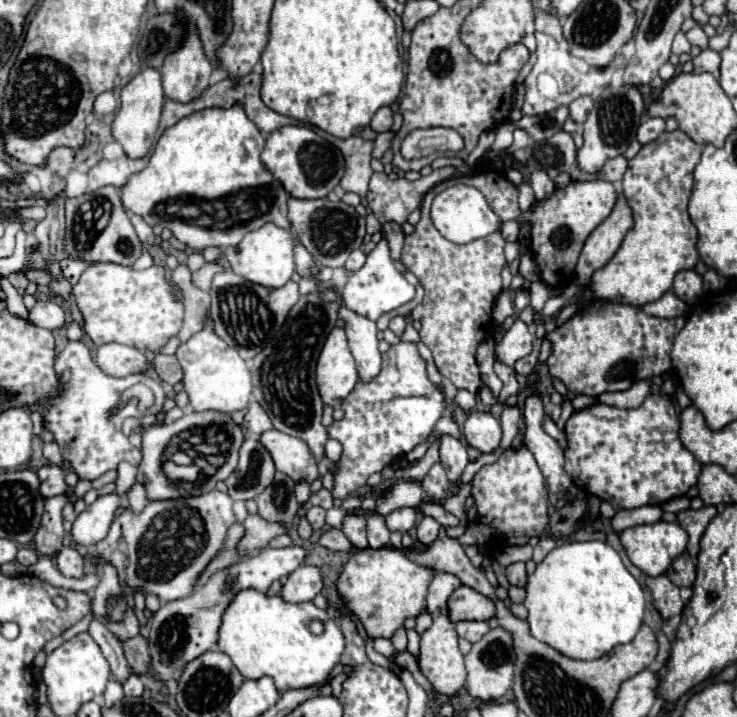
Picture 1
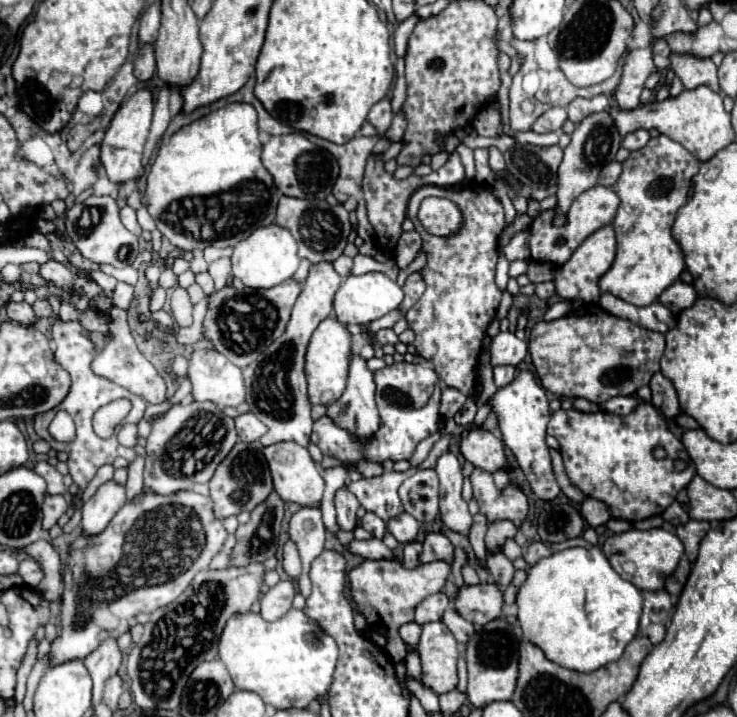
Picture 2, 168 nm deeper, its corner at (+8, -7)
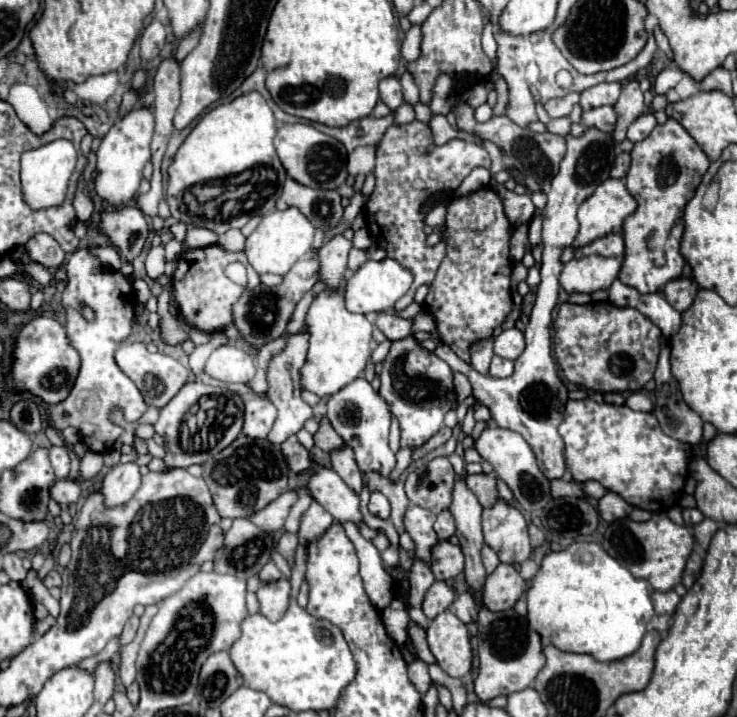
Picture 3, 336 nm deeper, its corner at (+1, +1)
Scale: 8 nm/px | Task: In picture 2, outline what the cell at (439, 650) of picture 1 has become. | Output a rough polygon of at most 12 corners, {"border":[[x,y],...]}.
{"border":[[441,621],[417,645],[421,683],[437,695],[457,687],[457,641]]}

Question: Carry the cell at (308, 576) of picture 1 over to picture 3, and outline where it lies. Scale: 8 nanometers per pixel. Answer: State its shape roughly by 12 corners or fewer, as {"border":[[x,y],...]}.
{"border":[[290,581],[264,583],[256,591],[260,613],[278,621],[286,613]]}

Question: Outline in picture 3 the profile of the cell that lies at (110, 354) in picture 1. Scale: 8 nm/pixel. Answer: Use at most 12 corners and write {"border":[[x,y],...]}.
{"border":[[122,343],[116,363],[146,405],[164,407],[190,371],[144,343]]}

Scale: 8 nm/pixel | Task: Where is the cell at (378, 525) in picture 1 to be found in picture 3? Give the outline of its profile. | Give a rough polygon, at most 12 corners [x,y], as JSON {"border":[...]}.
{"border":[[372,491],[368,509],[380,519],[390,517],[390,503],[380,491]]}

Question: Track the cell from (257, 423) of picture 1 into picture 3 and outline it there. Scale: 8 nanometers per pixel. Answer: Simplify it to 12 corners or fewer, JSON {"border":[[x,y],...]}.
{"border":[[268,399],[246,401],[242,433],[264,439],[276,421]]}

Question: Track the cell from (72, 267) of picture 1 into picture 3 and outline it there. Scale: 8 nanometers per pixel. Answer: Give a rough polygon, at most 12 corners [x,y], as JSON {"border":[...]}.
{"border":[[144,279],[132,283],[138,303],[150,297],[150,287]]}

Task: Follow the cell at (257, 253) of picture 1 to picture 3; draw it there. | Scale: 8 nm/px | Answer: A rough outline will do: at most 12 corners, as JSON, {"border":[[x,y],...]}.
{"border":[[296,209],[272,211],[246,241],[254,271],[286,275],[312,249]]}

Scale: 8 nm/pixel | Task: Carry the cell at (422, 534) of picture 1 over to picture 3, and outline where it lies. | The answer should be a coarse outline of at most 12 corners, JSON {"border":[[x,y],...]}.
{"border":[[414,561],[410,569],[410,621],[422,629],[430,623],[422,601],[434,575]]}

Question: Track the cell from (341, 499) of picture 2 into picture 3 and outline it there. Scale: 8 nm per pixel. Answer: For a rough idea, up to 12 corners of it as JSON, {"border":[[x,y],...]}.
{"border":[[348,443],[330,451],[332,469],[360,493],[362,471]]}

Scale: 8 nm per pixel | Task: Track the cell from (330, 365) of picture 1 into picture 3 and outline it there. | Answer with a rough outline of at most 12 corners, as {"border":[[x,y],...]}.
{"border":[[324,289],[306,313],[300,385],[330,397],[358,379],[372,323]]}

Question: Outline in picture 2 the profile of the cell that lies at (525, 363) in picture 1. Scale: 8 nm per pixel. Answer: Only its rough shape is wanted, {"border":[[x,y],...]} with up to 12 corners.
{"border":[[517,367],[493,369],[495,385],[505,387],[515,379]]}

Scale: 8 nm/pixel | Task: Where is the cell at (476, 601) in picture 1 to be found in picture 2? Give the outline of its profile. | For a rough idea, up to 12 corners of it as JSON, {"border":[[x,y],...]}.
{"border":[[493,583],[461,587],[455,611],[473,625],[501,615]]}

